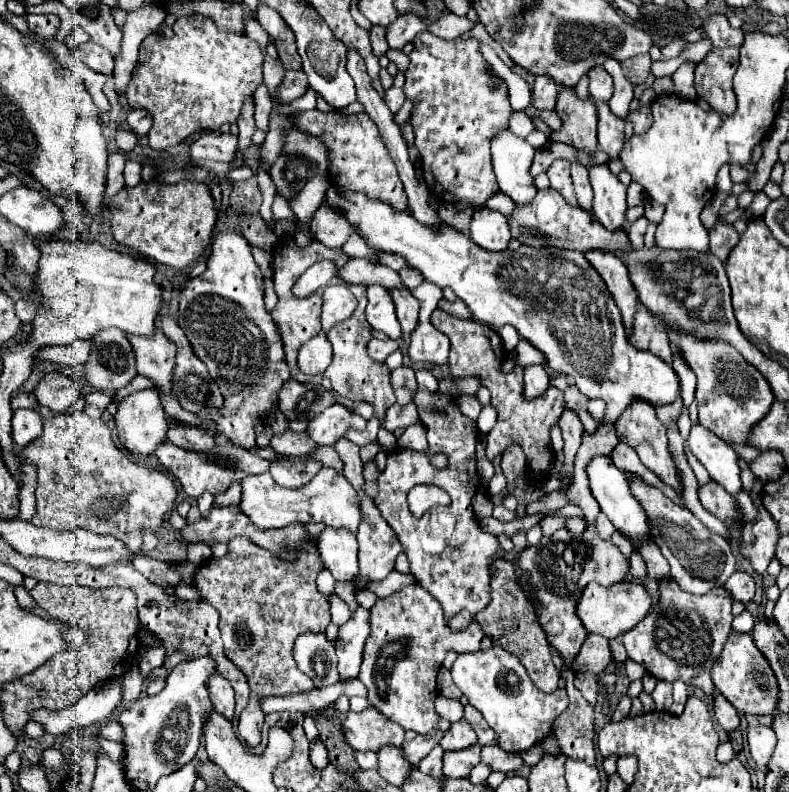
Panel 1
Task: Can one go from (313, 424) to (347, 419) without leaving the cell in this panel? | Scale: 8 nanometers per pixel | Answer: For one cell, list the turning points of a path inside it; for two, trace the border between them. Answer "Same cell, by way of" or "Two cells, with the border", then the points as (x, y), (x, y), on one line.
Same cell, by way of (342, 414)

